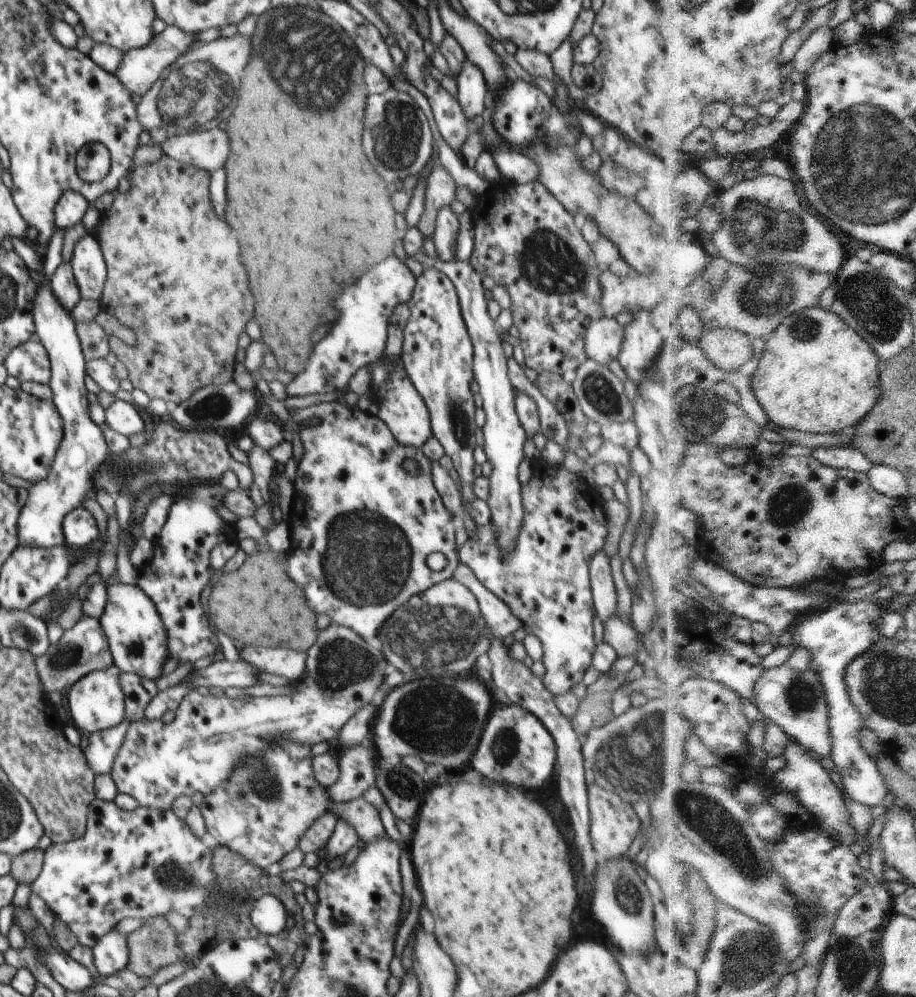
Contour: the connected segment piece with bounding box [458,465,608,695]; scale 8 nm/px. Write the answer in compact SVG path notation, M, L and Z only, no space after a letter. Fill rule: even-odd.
M563 465L556 466L555 468L550 468L550 466L542 466L538 472L534 470L534 476L532 475L530 482L521 488L521 495L524 507L524 520L521 528L521 534L517 539L517 546L515 550L510 555L504 555L500 548L498 548L498 543L496 542L496 529L494 525L487 524L486 526L477 526L476 534L468 539L465 544L460 548L459 561L461 563L467 564L472 572L476 575L476 578L482 582L484 586L490 592L493 592L503 600L512 611L514 616L517 616L521 620L521 627L526 629L527 634L533 634L540 639L543 644L544 655L542 657L543 663L545 664L546 672L542 678L545 687L553 695L561 695L565 692L571 690L572 686L578 684L578 682L583 680L585 672L588 667L591 666L593 659L593 654L595 651L596 644L594 643L594 631L592 629L592 620L595 617L595 608L593 605L593 594L591 591L591 580L589 575L589 564L591 558L605 545L605 540L608 534L608 523L603 514L602 502L604 501L596 488L590 486L584 478L580 478L577 474L572 474Z

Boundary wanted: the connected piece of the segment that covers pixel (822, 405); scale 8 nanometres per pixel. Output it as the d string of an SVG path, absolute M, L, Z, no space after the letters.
M810 307L806 310L794 313L784 321L784 324L766 340L764 356L760 364L756 366L754 388L759 402L768 414L770 420L792 430L807 433L836 433L842 432L848 426L858 426L875 408L883 398L884 389L882 384L883 360L879 358L877 350L857 330L854 330L839 314L831 309L824 310L822 307Z

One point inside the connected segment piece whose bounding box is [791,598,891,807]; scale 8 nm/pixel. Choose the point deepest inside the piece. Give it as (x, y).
(836, 635)

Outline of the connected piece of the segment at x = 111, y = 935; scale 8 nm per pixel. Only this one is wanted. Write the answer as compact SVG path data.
M114 928L92 947L93 963L100 976L112 976L127 968L129 948L125 936Z

